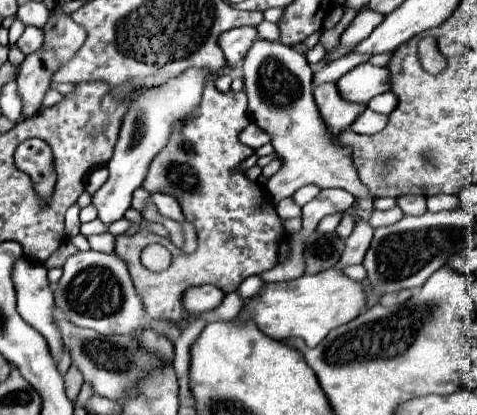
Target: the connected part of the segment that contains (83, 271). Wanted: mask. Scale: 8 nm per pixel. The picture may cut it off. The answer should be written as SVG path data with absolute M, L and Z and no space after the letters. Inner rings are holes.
M87 250L69 256L63 266L63 276L55 286L55 304L67 314L69 322L81 328L97 330L103 336L137 334L147 328L159 336L175 338L175 334L187 328L193 320L191 316L183 320L183 324L163 324L163 320L147 318L143 300L139 300L139 292L135 292L135 284L131 284L127 262L123 262L115 252L103 254L97 250Z

